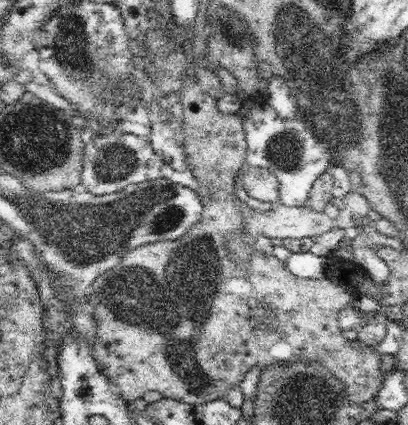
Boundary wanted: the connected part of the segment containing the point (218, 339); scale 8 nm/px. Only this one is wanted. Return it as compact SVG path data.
M188 69L183 79L180 99L185 123L185 152L188 157L188 167L198 180L201 195L203 196L205 194L205 199L207 199L203 204L203 214L200 221L194 224L190 231L180 239L154 242L147 247L140 247L128 251L128 253L122 257L119 265L115 265L105 274L98 276L96 281L94 281L92 286L88 289L86 299L90 302L90 306L92 306L92 317L96 320L97 329L95 343L91 346L91 354L97 366L102 369L102 375L109 380L110 384L118 391L119 395L126 403L133 403L136 399L142 398L147 391L159 391L164 398L201 407L211 401L223 398L226 394L226 389L230 389L232 386L238 386L251 368L258 368L258 370L262 371L267 366L290 364L297 360L302 360L304 362L316 360L318 364L322 364L324 368L328 369L338 382L344 384L345 390L348 392L348 400L350 400L350 403L362 406L373 398L375 399L388 372L382 372L380 370L381 358L383 357L382 354L377 353L374 349L371 349L371 347L360 349L358 345L352 345L348 339L342 336L341 329L338 327L338 313L340 313L340 309L344 309L344 307L351 304L354 299L354 295L348 288L333 283L329 278L310 279L296 277L296 275L288 271L284 262L280 262L280 260L272 254L264 255L253 250L251 259L245 263L245 266L240 266L240 264L236 264L236 262L232 260L232 256L226 251L226 235L228 235L230 231L242 231L242 229L244 229L240 208L236 206L237 195L234 189L234 177L243 166L245 157L247 156L245 129L242 127L242 120L240 120L237 113L222 113L218 109L216 99L212 98L209 94L204 92L204 90L196 91L196 83L197 78L194 76L193 69Z

